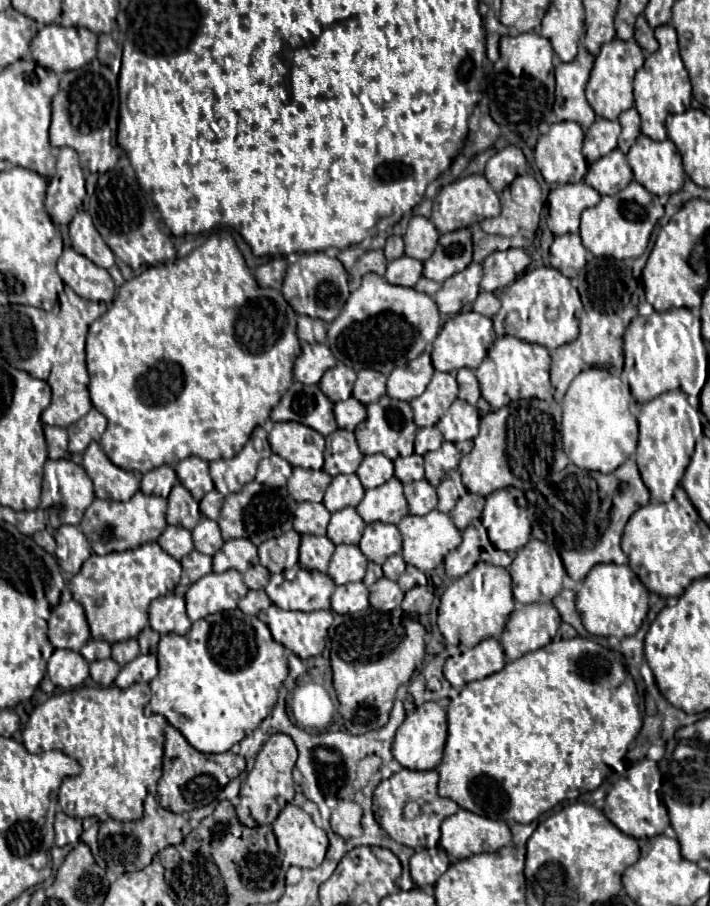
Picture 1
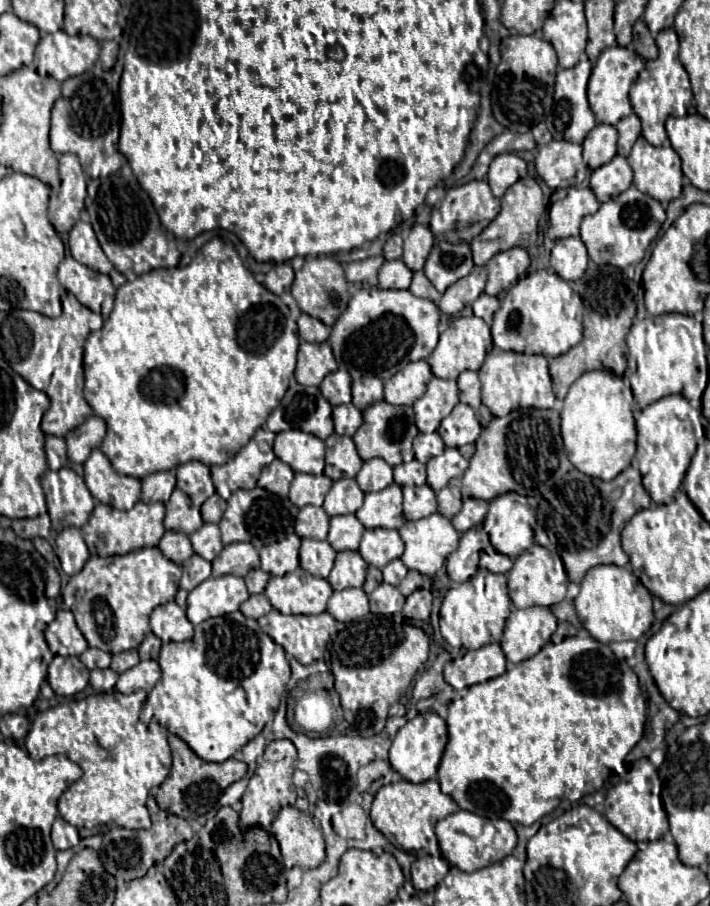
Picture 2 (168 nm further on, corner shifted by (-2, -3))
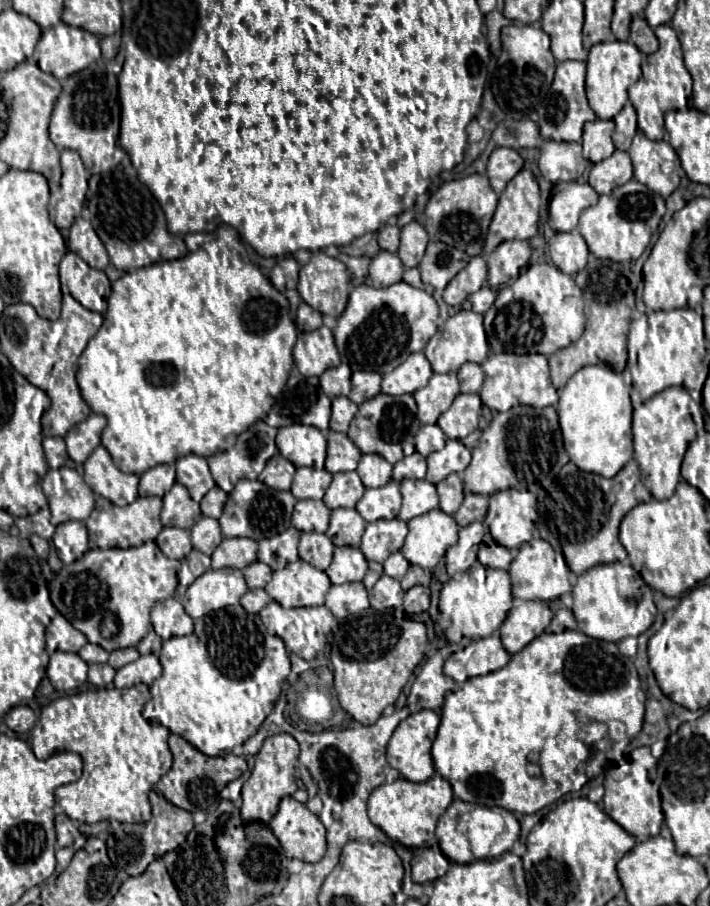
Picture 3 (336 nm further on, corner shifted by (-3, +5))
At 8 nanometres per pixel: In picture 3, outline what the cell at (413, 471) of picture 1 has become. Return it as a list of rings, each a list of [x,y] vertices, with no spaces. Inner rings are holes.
[[[417,451],[411,457],[403,457],[399,463],[393,465],[393,481],[403,481],[403,479],[423,479],[427,471],[425,457],[419,455]]]

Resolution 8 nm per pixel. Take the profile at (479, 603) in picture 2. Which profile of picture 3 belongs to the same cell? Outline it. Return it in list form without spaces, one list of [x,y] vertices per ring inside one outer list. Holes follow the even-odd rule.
[[[475,563],[471,569],[456,573],[441,589],[439,597],[439,618],[446,639],[457,642],[463,638],[479,639],[493,635],[505,621],[511,609],[511,581],[509,573],[501,569],[489,569]]]

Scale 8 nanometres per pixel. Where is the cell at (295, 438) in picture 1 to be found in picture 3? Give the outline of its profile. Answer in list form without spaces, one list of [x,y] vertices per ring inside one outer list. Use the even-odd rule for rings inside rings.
[[[287,425],[277,433],[277,449],[295,467],[323,469],[327,439],[315,427]]]

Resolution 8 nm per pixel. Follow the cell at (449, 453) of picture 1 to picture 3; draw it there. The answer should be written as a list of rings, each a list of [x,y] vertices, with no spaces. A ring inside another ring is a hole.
[[[447,441],[441,451],[435,451],[427,457],[427,481],[439,483],[449,473],[461,473],[471,461],[471,451],[461,441]]]

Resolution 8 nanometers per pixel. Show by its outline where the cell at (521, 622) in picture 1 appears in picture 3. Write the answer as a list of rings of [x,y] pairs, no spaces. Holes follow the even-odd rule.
[[[515,601],[499,629],[507,653],[519,653],[527,643],[547,629],[551,619],[553,611],[545,601]]]

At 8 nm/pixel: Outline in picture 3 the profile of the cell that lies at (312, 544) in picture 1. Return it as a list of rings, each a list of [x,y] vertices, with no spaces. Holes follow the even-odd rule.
[[[301,533],[299,539],[299,557],[313,567],[325,571],[333,559],[335,545],[323,533]]]

